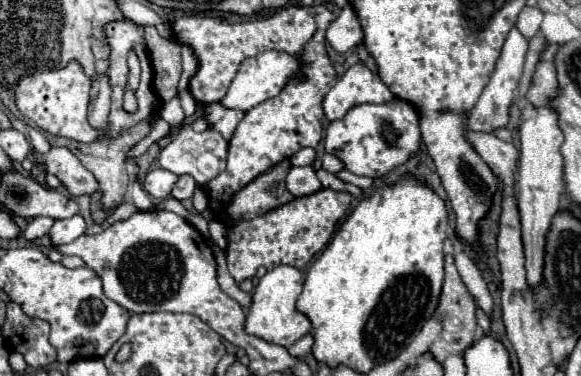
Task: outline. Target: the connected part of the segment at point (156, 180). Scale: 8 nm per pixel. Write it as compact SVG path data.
M156 168L156 170L150 170L144 178L144 190L152 196L152 198L158 198L158 200L164 200L166 196L170 196L172 192L172 186L176 184L178 176L168 172L168 170L162 170L162 168Z

